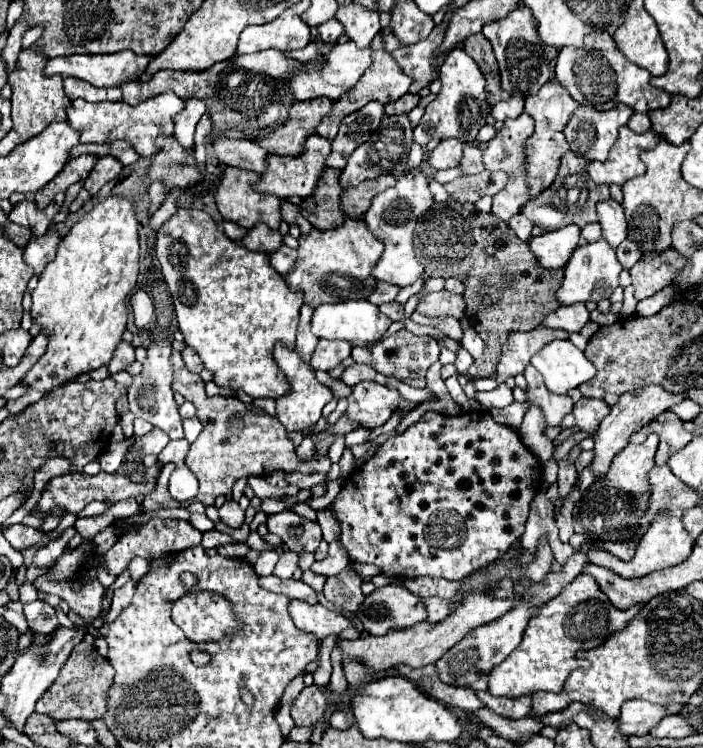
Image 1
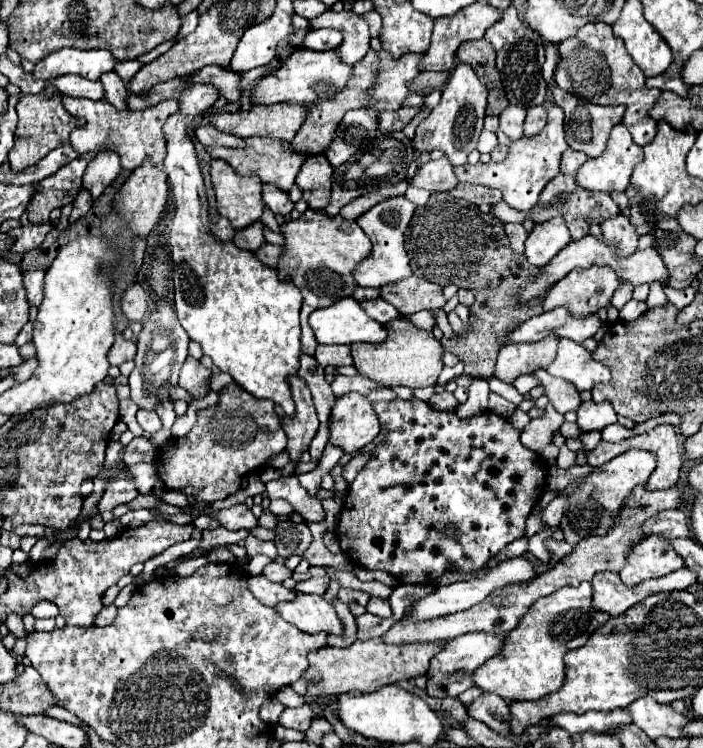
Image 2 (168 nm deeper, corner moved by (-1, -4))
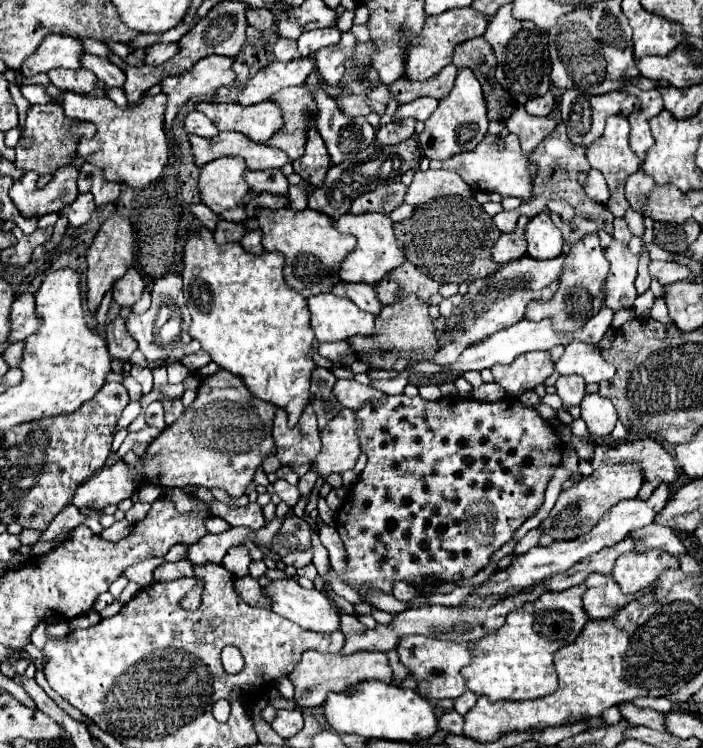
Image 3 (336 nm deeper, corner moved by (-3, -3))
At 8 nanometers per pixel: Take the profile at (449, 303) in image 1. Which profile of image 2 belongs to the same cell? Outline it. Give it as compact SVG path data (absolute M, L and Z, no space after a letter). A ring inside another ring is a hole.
M410 276L398 284L384 286L380 298L396 306L398 312L404 316L410 316L420 310L444 308L446 304L446 298L442 296L442 286L428 282L420 276Z

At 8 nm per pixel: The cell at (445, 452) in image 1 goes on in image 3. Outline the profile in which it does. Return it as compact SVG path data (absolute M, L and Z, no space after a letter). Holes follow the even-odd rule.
M394 395L394 397L382 397L380 401L374 401L372 405L364 405L360 411L356 411L356 423L358 423L358 443L360 451L366 453L368 463L354 487L350 489L344 505L336 513L336 531L344 543L346 549L346 585L362 591L362 589L376 589L386 595L392 593L392 587L396 581L406 581L412 585L436 585L440 581L462 581L474 577L480 569L484 569L490 561L490 555L498 551L504 543L510 541L512 533L528 519L532 517L544 503L544 491L550 479L554 477L554 467L562 463L564 445L556 433L556 429L544 421L534 407L526 407L514 397L506 397L494 403L476 401L470 397L442 397L438 401L424 401L422 397L406 397L406 395Z

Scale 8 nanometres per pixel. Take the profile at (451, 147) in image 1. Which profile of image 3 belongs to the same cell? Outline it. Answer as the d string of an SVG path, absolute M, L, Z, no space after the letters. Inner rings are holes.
M426 169L426 171L416 171L414 173L414 181L408 187L408 193L404 197L404 203L418 207L422 203L426 203L428 199L434 197L442 197L442 195L462 195L462 197L470 197L474 195L474 191L460 179L456 177L456 173L452 171L434 171L434 169Z

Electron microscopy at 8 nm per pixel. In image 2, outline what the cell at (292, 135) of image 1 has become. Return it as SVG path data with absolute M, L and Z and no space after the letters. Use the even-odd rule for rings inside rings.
M274 104L274 106L252 106L242 114L220 112L212 116L216 130L234 134L240 138L272 138L292 142L300 126L304 124L308 108L302 104Z

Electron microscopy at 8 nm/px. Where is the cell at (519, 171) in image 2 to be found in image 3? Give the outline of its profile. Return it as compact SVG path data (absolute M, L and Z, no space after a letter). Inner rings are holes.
M486 133L486 137L480 141L480 145L476 145L474 151L456 153L446 161L430 161L430 167L458 173L476 191L496 191L504 197L520 197L524 201L528 201L532 193L532 181L528 177L528 159L522 155L520 143L512 133L506 137ZM498 141L504 143L504 149L498 147Z

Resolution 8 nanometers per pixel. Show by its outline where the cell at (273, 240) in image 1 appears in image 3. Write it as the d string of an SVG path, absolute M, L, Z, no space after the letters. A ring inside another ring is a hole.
M220 219L214 229L214 241L228 243L228 241L240 241L240 237L246 233L246 229L240 223L232 223L226 219Z

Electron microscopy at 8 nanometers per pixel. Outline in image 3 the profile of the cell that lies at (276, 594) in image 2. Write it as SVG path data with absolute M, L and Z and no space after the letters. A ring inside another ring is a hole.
M250 575L236 579L236 581L234 581L234 589L236 589L236 593L238 593L248 605L252 605L252 607L270 607L270 605L272 605L270 599L262 595L260 583L258 583L254 577L250 577Z

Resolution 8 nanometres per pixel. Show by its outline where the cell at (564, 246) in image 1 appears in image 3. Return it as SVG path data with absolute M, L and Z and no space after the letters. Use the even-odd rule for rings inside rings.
M548 213L532 217L526 225L524 235L528 241L528 255L532 259L554 259L562 253L566 245L560 229L552 223Z

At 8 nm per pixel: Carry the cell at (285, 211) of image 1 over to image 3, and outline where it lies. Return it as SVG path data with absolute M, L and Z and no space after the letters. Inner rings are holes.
M266 169L266 171L246 171L246 181L250 185L252 191L262 193L262 191L270 191L270 193L288 193L288 181L284 177L284 173L280 169Z

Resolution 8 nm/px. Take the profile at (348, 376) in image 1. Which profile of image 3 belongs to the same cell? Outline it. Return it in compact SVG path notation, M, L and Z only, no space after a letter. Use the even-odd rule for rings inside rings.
M354 379L336 381L332 393L340 401L340 405L346 407L346 409L362 409L368 401L380 399L384 395L384 393L372 389L370 385L362 385L358 381L354 381Z

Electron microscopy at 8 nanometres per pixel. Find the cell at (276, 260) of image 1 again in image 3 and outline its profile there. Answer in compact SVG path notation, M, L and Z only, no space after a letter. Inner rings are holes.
M252 229L252 231L248 231L242 239L240 239L240 245L248 251L248 253L254 253L254 255L260 255L262 251L264 251L264 247L262 247L262 233L260 233L260 229Z

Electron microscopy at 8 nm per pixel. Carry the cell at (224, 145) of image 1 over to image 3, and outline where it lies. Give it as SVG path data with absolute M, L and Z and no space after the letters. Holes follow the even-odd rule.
M192 111L184 117L184 129L200 137L214 137L218 133L216 125L212 125L212 121L208 121L208 117L204 117L204 113L198 111Z

